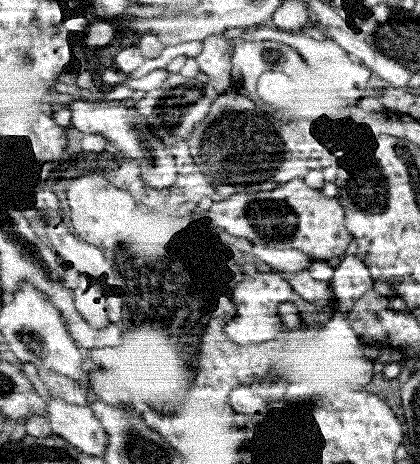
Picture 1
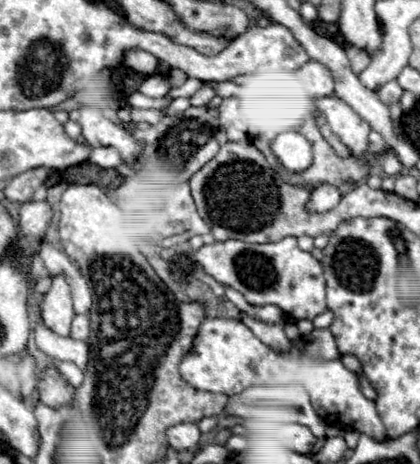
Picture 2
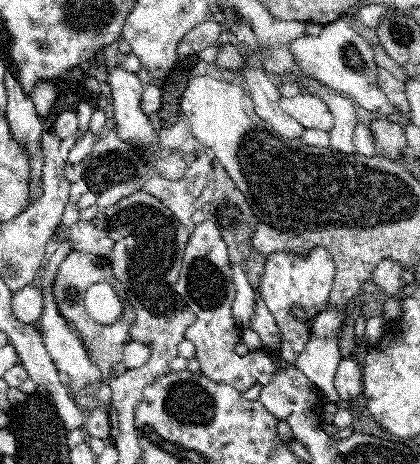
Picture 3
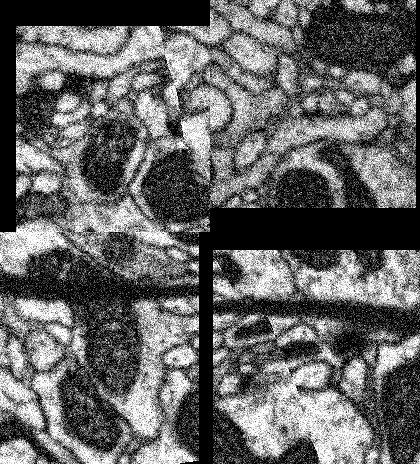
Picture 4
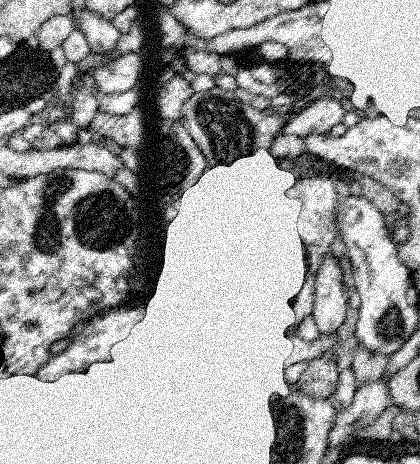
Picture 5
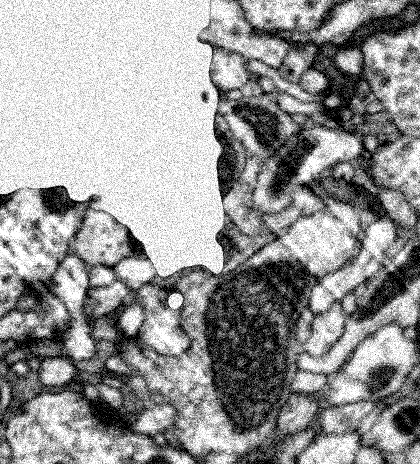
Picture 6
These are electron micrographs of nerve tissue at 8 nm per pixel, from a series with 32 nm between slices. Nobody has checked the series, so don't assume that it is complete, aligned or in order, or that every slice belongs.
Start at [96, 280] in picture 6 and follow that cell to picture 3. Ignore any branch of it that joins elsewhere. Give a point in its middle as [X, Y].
[248, 335]

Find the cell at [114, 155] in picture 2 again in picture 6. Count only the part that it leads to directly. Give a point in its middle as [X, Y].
[345, 170]

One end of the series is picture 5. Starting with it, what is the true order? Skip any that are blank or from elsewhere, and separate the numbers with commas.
5, 4, 2, 3, 1, 6

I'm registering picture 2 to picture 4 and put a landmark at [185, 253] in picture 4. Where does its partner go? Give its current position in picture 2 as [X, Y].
[239, 295]

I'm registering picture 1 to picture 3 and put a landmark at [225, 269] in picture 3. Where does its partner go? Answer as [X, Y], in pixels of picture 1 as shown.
[255, 236]

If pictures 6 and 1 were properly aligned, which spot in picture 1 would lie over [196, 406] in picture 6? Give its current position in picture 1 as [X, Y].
[215, 392]

